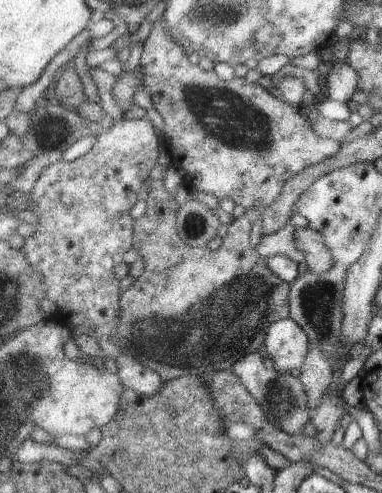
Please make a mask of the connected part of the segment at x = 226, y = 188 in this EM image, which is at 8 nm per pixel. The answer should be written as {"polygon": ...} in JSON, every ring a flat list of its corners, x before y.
{"polygon":[[164,17,155,23,152,34,146,40,141,65,146,69,144,86,146,93,154,100,154,108,164,118,166,123,163,131,167,134,167,137,169,137,169,141,171,141,171,163,177,169,182,169,184,171,186,181,185,187,192,193,211,193,221,200,231,198,237,205,242,205,247,210,251,208,261,208,265,210,271,203,275,203,275,201,281,197,283,187,285,187,285,183,287,183,291,177,295,177,297,173,301,173,301,171,307,169,309,165,315,165,315,163,325,161,327,157,331,157,331,155,335,155,335,153,341,151,341,145,339,145,337,140,331,140,326,137,322,138,314,132,310,126,310,121,307,119,305,110,292,103,278,99,271,91,263,87,263,85,257,82,249,83,245,77,234,77,230,81,223,81,215,71,206,71,203,67,199,67,199,64,192,64,191,61,189,61,189,53,172,37,172,33,168,30]]}

